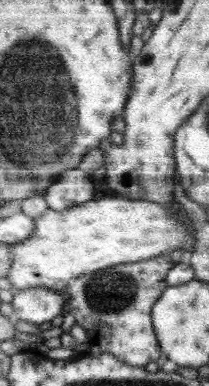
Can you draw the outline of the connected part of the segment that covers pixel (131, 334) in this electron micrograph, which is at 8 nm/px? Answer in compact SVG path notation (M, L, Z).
M182 248L160 254L155 258L148 258L138 262L124 262L106 269L92 271L89 274L82 274L72 279L66 295L68 296L69 313L74 315L75 323L80 325L88 337L90 337L90 349L88 354L91 356L100 353L111 353L114 357L122 359L124 363L131 366L144 367L151 361L157 361L160 357L161 347L153 331L151 323L151 309L162 291L168 286L166 276L168 271L187 258L187 254Z

